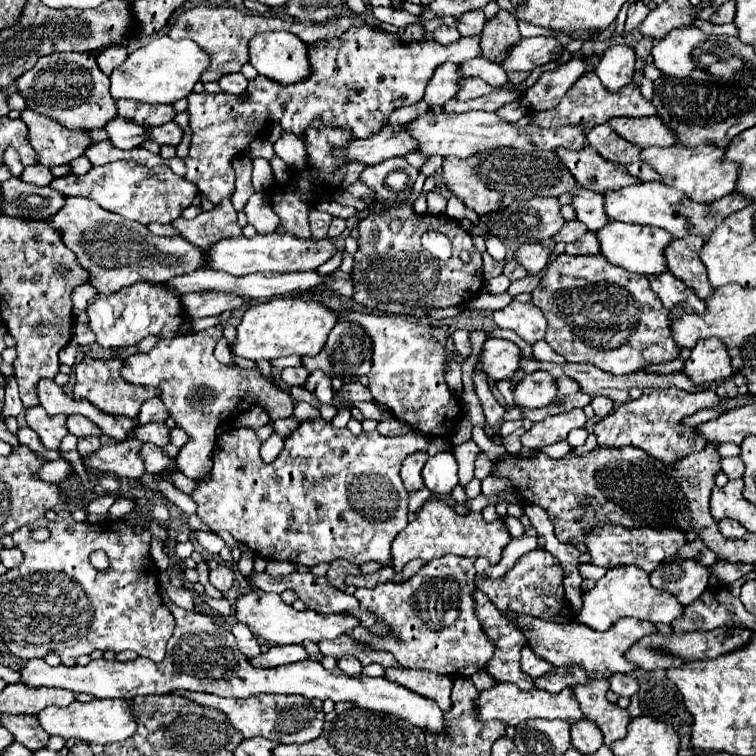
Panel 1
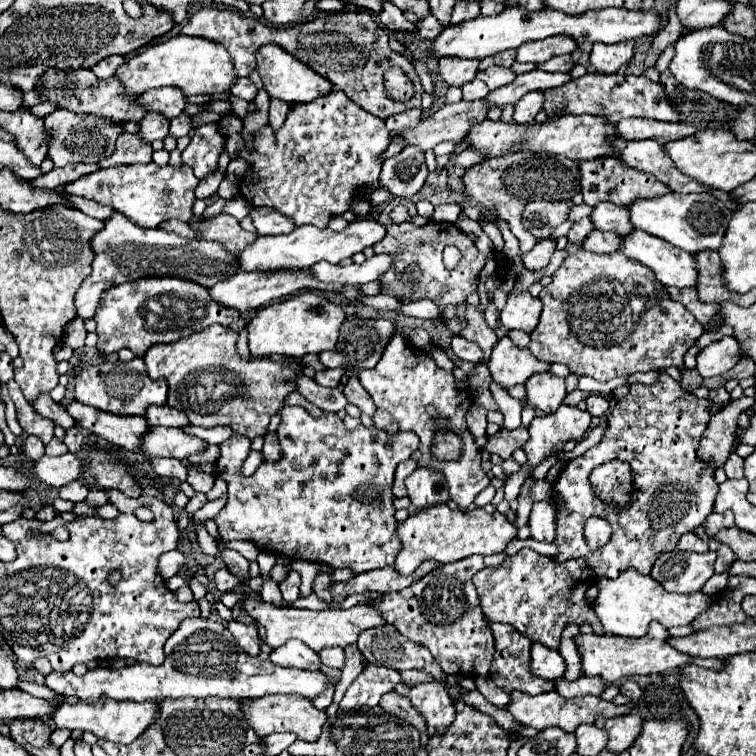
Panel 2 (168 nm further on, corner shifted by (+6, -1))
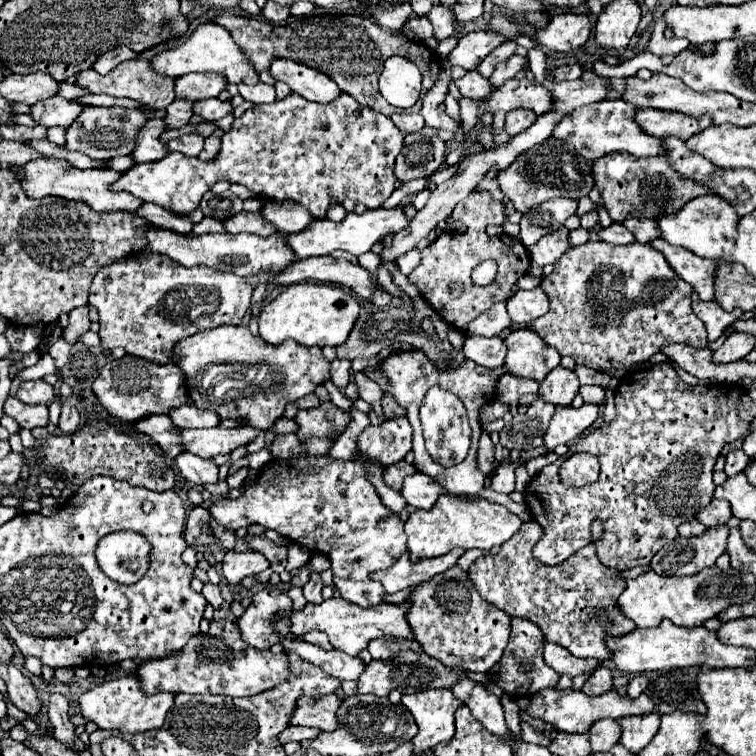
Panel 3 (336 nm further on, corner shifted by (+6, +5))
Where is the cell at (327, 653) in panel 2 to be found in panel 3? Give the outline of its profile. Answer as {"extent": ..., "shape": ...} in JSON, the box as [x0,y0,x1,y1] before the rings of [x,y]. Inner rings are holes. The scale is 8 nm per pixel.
{"extent":[303,631,333,649],"shape":[[[309,631],[303,639],[305,639],[305,641],[309,641],[309,643],[313,643],[313,645],[319,645],[319,647],[323,647],[323,649],[333,649],[333,647],[329,645],[327,635],[325,635],[325,633],[321,633],[321,631]]]}

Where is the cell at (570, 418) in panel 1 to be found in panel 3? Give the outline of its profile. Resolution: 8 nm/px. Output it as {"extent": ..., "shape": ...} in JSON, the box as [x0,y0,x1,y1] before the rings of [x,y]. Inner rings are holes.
{"extent":[543,403,599,453],"shape":[[[585,403],[579,409],[571,405],[557,407],[543,437],[543,445],[547,447],[547,451],[553,453],[559,443],[571,443],[573,439],[577,439],[587,427],[593,425],[593,421],[597,419],[597,413],[599,413],[599,407],[589,403]]]}

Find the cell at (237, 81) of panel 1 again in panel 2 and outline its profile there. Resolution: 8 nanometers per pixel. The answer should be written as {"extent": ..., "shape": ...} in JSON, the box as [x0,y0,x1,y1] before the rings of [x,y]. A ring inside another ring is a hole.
{"extent":[231,79,257,101],"shape":[[[239,79],[233,87],[231,87],[231,95],[245,99],[245,101],[253,101],[257,95],[257,87],[249,81],[249,79]]]}

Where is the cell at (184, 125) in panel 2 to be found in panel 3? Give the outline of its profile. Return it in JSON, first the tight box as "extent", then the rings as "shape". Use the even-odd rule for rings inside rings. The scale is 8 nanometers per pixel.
{"extent":[193,99,233,121],"shape":[[[205,99],[205,101],[193,105],[193,115],[203,117],[203,121],[217,121],[217,119],[229,115],[231,111],[233,111],[233,107],[219,99]]]}

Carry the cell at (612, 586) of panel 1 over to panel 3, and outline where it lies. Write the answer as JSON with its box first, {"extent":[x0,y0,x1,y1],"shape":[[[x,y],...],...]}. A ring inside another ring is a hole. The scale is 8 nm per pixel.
{"extent":[617,567,755,629],"shape":[[[709,567],[691,577],[661,577],[655,571],[641,573],[639,577],[627,581],[627,587],[617,603],[621,613],[635,621],[635,625],[641,629],[657,627],[663,619],[669,619],[675,625],[697,627],[703,621],[717,617],[727,605],[751,601],[753,595],[755,579],[751,573],[737,573],[733,569],[721,571],[717,567]]]}

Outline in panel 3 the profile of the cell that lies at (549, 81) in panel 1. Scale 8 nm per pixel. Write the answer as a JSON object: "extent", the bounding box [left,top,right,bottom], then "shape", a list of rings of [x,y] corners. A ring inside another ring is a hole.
{"extent":[505,109,537,135],"shape":[[[515,109],[507,113],[507,123],[505,123],[505,131],[509,135],[517,135],[521,131],[525,131],[533,121],[537,119],[537,115],[531,109]]]}

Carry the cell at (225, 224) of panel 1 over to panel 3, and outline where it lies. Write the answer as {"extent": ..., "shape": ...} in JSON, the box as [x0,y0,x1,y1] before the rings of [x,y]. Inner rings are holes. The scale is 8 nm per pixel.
{"extent":[223,211,277,237],"shape":[[[241,211],[229,219],[223,221],[225,231],[229,233],[251,233],[251,235],[261,235],[261,237],[271,237],[277,229],[263,221],[261,213],[249,213],[249,211]]]}

